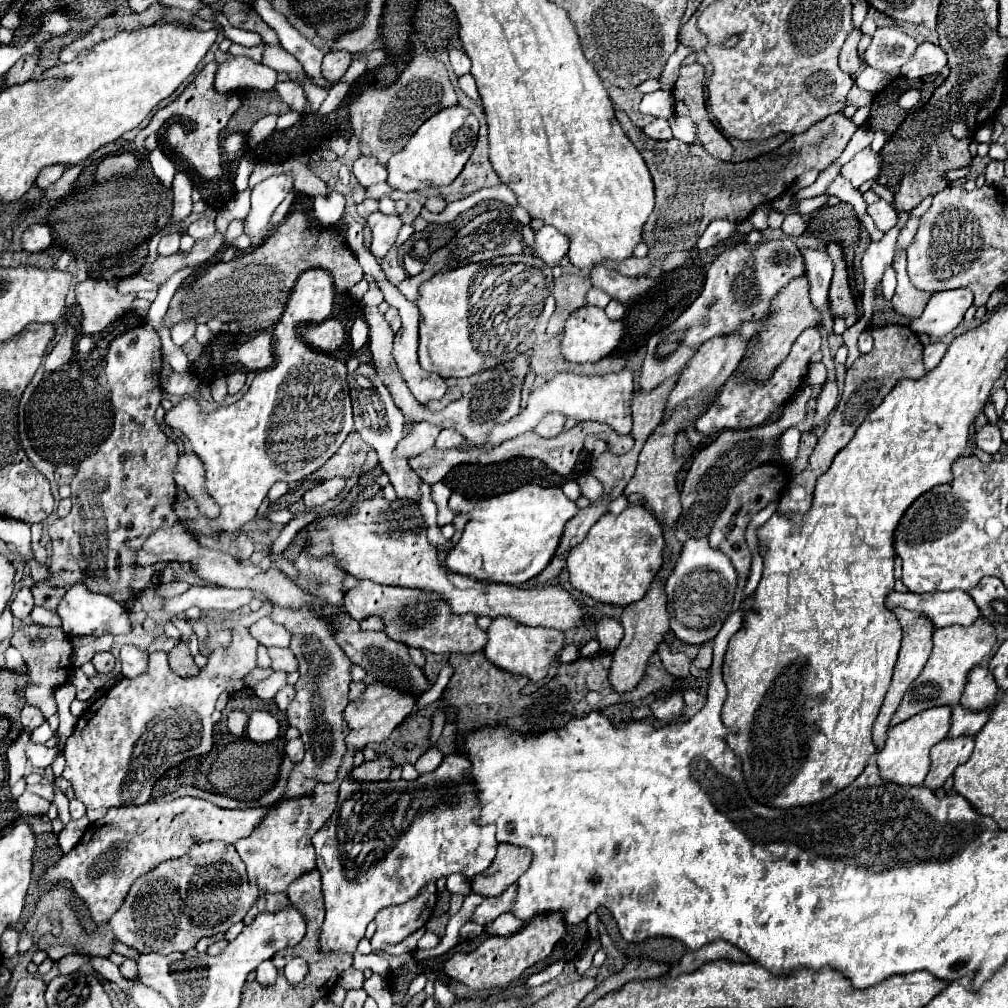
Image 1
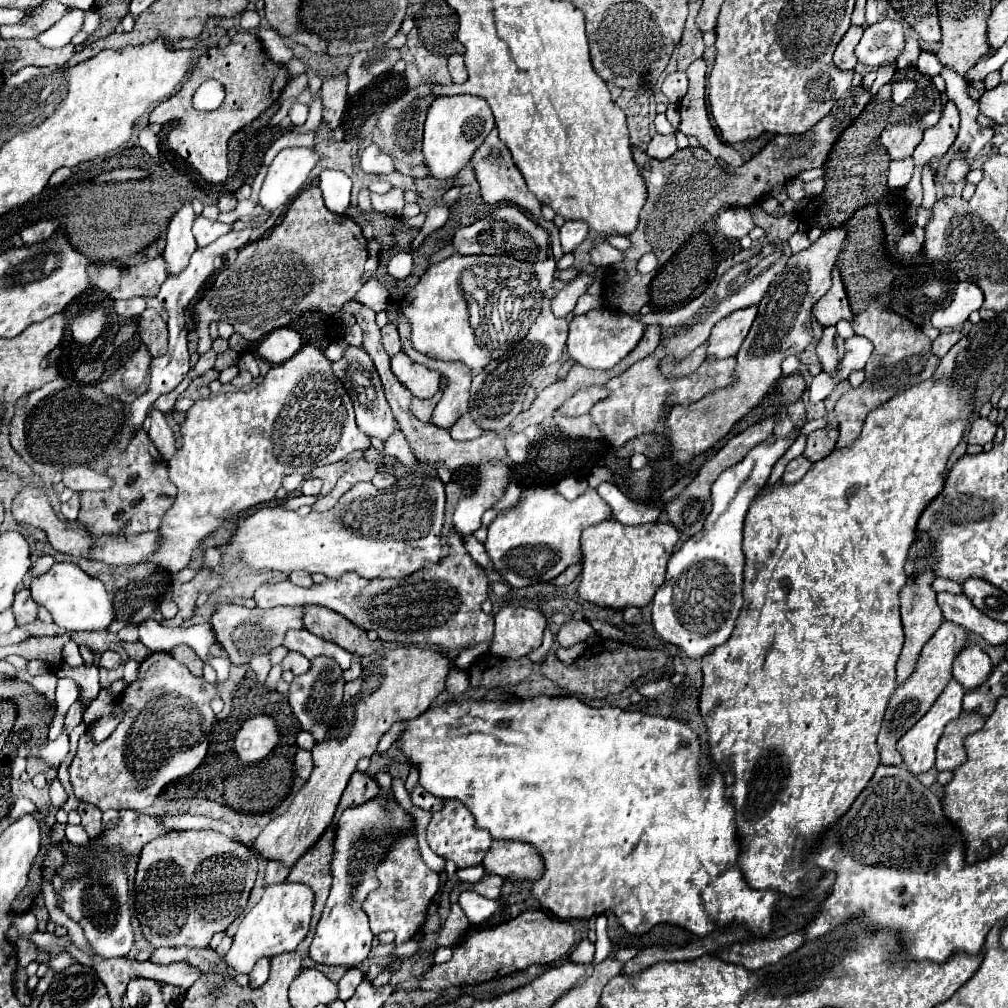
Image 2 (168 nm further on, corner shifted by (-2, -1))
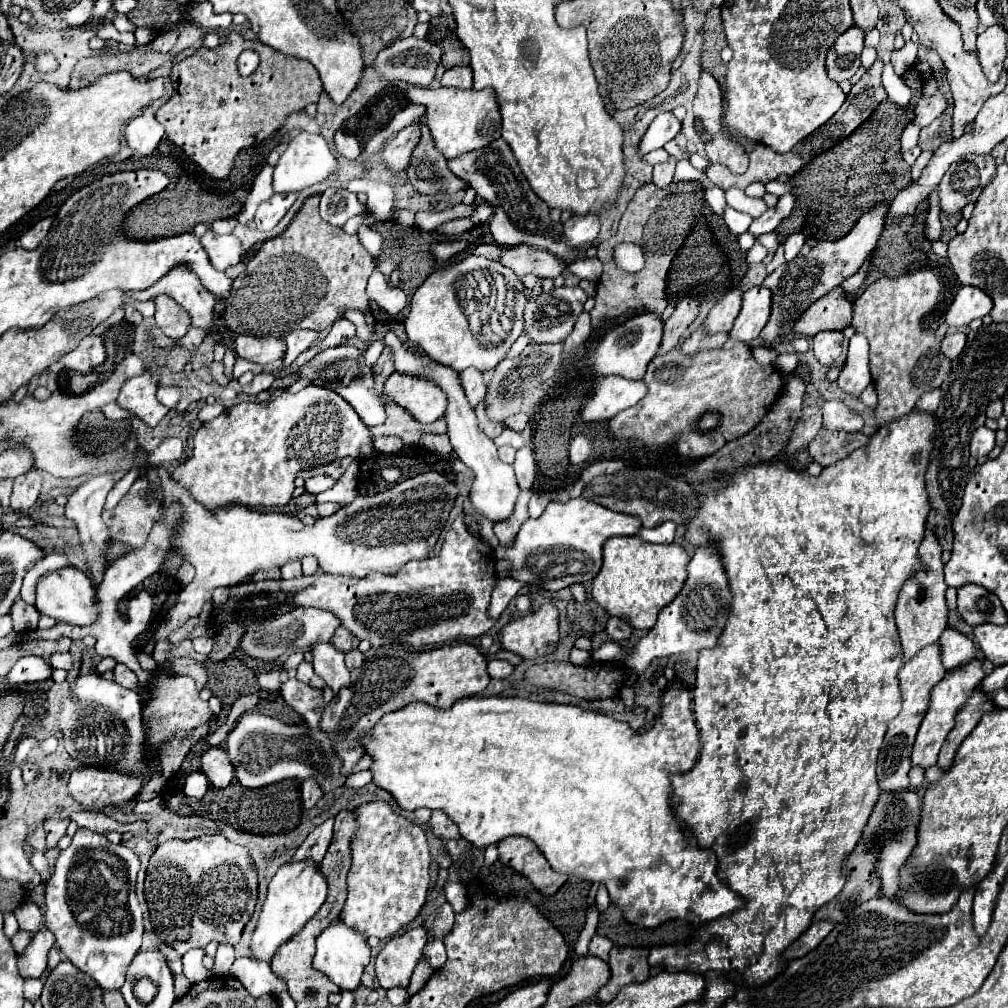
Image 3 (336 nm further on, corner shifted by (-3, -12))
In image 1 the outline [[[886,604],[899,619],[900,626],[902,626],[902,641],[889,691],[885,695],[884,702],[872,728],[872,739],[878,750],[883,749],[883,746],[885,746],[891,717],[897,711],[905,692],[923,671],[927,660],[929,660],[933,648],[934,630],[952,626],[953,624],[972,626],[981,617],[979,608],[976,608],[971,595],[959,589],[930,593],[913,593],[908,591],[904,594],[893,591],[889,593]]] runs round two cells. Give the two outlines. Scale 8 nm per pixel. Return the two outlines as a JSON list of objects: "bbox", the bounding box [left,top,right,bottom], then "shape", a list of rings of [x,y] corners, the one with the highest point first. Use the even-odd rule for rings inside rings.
[{"bbox":[886,590,981,628],"shape":[[[948,590],[930,593],[891,592],[886,604],[889,609],[902,607],[915,610],[932,620],[936,628],[960,624],[972,626],[981,617],[979,608],[968,592],[963,590]]]},{"bbox":[872,607,936,750],"shape":[[[896,607],[892,609],[892,612],[895,613],[899,619],[900,626],[902,626],[902,641],[889,691],[887,695],[885,695],[884,702],[881,705],[880,712],[872,728],[872,739],[878,750],[883,749],[883,746],[885,746],[891,717],[893,717],[893,714],[897,711],[905,692],[908,690],[909,686],[912,685],[915,678],[923,671],[927,660],[929,660],[933,648],[933,633],[934,630],[936,630],[936,626],[933,625],[930,618],[927,618],[924,614],[917,613],[915,610]]]}]

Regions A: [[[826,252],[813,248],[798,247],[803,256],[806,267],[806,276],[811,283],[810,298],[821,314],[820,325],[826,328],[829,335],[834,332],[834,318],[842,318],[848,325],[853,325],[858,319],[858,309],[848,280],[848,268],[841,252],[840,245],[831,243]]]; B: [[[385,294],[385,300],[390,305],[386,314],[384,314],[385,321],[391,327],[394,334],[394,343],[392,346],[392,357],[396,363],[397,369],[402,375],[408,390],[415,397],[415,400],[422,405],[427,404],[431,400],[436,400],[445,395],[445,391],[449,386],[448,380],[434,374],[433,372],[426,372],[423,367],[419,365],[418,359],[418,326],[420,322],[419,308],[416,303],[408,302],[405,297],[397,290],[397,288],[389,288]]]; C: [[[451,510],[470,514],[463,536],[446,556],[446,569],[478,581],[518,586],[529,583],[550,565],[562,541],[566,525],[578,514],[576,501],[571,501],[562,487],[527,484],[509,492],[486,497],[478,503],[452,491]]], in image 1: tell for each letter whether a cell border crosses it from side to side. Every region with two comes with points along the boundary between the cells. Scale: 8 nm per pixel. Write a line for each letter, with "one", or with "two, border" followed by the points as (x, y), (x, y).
A: two, border (826, 250), (826, 254), (832, 261), (833, 267), (827, 291), (828, 307), (833, 318)
B: two, border (390, 307), (392, 306), (398, 312), (401, 320), (401, 325), (395, 335)
C: one

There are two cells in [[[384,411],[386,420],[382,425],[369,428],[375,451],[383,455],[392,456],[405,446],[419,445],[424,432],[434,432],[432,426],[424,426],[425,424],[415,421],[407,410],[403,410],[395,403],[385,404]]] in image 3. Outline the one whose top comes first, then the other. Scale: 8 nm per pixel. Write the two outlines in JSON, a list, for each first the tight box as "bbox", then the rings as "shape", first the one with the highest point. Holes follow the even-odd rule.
[{"bbox":[369,403,434,447],"shape":[[[395,403],[385,404],[384,411],[386,420],[382,425],[369,428],[373,439],[383,436],[400,437],[405,446],[411,447],[419,445],[420,437],[425,435],[424,432],[434,432],[432,426],[424,426],[425,424],[415,421],[407,410],[403,410]]]},{"bbox":[372,436,405,456],"shape":[[[383,436],[373,439],[372,442],[375,446],[375,451],[379,451],[379,453],[388,456],[397,454],[397,452],[400,452],[400,450],[405,447],[405,444],[400,437]]]}]

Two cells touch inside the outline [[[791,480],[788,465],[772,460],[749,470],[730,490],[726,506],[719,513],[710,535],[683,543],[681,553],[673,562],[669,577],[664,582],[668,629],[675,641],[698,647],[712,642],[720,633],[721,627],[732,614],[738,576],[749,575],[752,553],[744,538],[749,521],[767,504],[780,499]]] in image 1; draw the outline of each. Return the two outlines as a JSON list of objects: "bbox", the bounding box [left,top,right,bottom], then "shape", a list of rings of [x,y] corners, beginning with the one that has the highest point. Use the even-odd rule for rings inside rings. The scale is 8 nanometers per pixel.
[{"bbox":[708,461,792,577],"shape":[[[774,461],[766,462],[753,470],[749,470],[733,486],[728,495],[726,506],[713,524],[710,535],[708,535],[710,546],[721,549],[731,559],[733,567],[740,577],[742,574],[749,575],[752,553],[745,542],[745,531],[751,518],[767,506],[767,504],[780,499],[787,485],[792,480],[788,465]]]},{"bbox":[664,537,738,646],"shape":[[[708,537],[686,540],[664,582],[669,614],[668,629],[675,641],[689,646],[712,642],[727,621],[737,590],[738,574],[721,549],[710,546]]]}]

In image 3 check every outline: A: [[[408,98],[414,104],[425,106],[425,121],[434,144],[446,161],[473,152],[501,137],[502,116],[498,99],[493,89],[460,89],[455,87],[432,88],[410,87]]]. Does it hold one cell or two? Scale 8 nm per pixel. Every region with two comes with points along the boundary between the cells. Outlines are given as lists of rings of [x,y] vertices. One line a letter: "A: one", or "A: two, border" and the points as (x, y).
A: one

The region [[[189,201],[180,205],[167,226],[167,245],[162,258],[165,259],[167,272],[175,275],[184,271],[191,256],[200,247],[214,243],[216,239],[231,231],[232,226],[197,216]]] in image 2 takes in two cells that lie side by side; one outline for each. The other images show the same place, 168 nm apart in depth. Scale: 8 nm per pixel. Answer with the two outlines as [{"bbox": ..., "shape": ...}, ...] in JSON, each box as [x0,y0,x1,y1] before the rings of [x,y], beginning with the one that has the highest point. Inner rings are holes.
[{"bbox":[162,201,198,275],"shape":[[[189,201],[180,205],[167,226],[167,245],[165,245],[162,258],[165,259],[169,275],[184,271],[189,266],[191,256],[198,249],[192,233],[197,215],[191,205],[192,203]]]},{"bbox":[192,216,231,248],"shape":[[[197,216],[192,227],[192,233],[195,237],[198,248],[200,248],[214,243],[219,237],[229,233],[231,228],[231,225],[217,222],[217,220],[212,221],[211,219]]]}]

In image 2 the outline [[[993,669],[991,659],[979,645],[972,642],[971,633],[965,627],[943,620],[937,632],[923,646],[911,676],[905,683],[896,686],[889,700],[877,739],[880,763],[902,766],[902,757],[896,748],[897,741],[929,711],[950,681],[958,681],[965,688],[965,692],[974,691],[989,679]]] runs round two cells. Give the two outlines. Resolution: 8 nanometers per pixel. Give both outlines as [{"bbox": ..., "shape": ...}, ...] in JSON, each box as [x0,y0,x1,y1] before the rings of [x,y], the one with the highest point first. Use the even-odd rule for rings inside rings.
[{"bbox":[877,620,972,766],"shape":[[[943,620],[939,628],[937,628],[937,632],[933,634],[931,639],[928,639],[926,645],[923,646],[923,650],[921,650],[921,656],[917,661],[916,667],[914,667],[913,673],[906,679],[905,683],[896,686],[893,696],[889,700],[877,739],[880,763],[902,766],[902,757],[896,748],[897,741],[917,721],[921,720],[921,717],[937,701],[941,692],[947,687],[947,684],[953,680],[952,673],[955,658],[970,643],[972,643],[971,633],[965,627],[947,620]]]},{"bbox":[953,642,994,691],"shape":[[[972,642],[961,650],[953,663],[953,679],[958,681],[966,691],[974,691],[981,687],[993,672],[994,665],[982,648]]]}]

